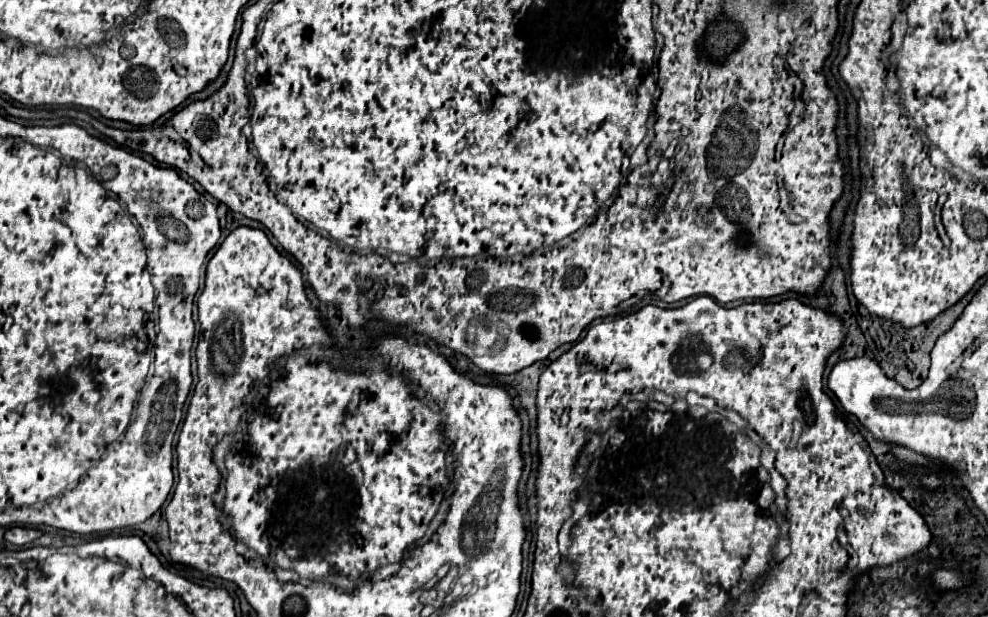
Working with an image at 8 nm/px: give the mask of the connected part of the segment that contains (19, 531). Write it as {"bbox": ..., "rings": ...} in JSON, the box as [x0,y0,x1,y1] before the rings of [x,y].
{"bbox":[4,527,42,547],"rings":[[[10,527],[8,531],[6,531],[6,535],[4,535],[4,539],[8,541],[8,543],[12,543],[12,545],[18,545],[18,547],[22,547],[22,545],[28,545],[28,543],[32,543],[34,539],[38,539],[42,533],[40,531],[36,531],[36,529],[30,529],[30,527]]]}

